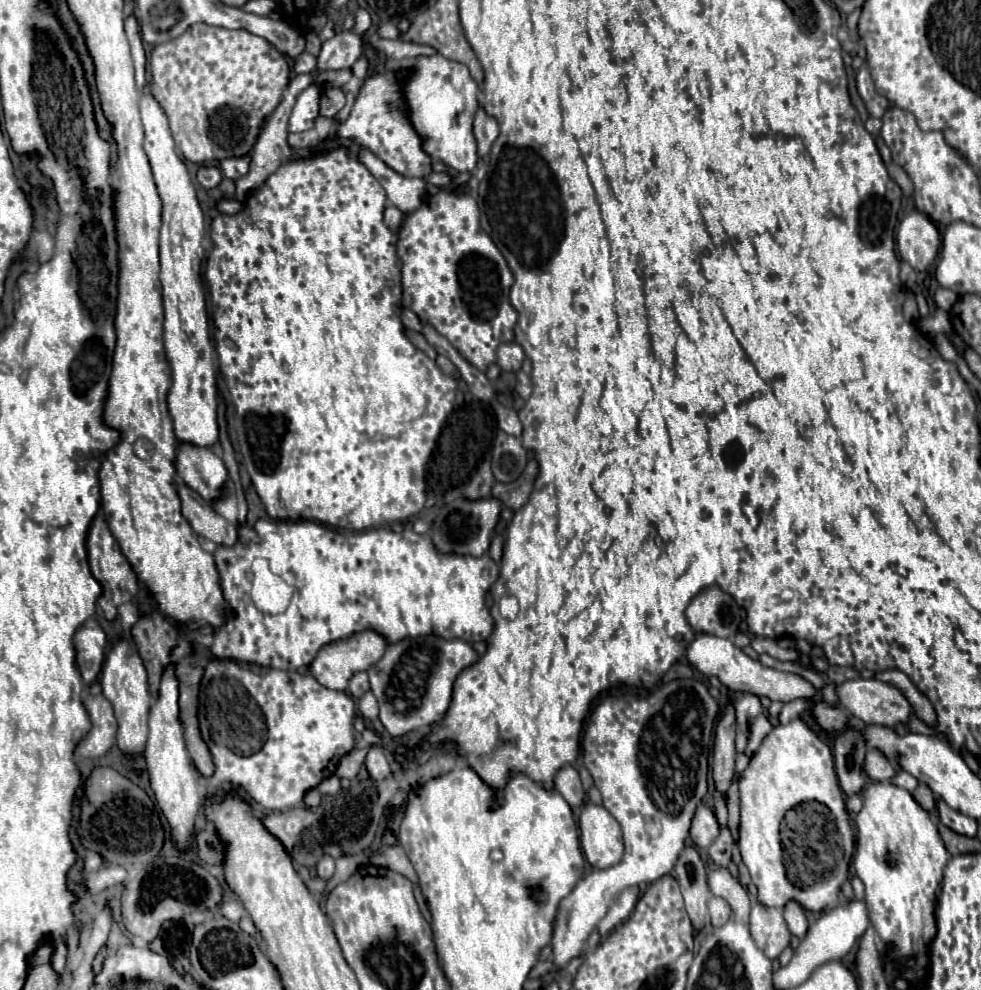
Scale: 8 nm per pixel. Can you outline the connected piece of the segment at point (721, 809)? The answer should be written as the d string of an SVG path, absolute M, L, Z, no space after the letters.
M719 791L713 793L713 799L715 802L714 810L717 819L719 819L719 825L725 827L727 825L727 807L725 807L725 801L723 801L723 795Z

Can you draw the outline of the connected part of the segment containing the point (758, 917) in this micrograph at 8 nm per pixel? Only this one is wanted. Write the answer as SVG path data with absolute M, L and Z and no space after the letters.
M755 903L751 909L751 937L769 959L777 959L791 939L783 909Z

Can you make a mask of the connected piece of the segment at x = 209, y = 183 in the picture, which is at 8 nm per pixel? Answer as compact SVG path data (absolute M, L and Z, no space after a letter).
M203 165L203 167L199 167L199 171L197 171L197 181L199 181L199 185L205 187L205 189L211 189L211 187L219 185L221 177L223 177L223 175L221 175L221 171L219 171L215 165Z

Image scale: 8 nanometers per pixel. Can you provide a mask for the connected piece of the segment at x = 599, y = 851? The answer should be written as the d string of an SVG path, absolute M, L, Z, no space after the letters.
M585 803L579 829L581 849L595 869L607 869L623 859L621 827L603 805Z

